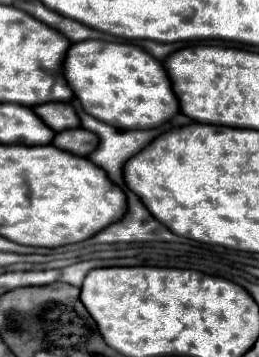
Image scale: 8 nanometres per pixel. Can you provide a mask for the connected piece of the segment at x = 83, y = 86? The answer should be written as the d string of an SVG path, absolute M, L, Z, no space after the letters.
M79 41L69 45L69 53L65 53L65 77L69 77L69 85L73 85L75 97L81 101L83 109L105 121L117 129L149 129L165 123L179 111L179 103L171 91L169 77L155 57L143 51L137 45L129 43L111 43L111 41Z

